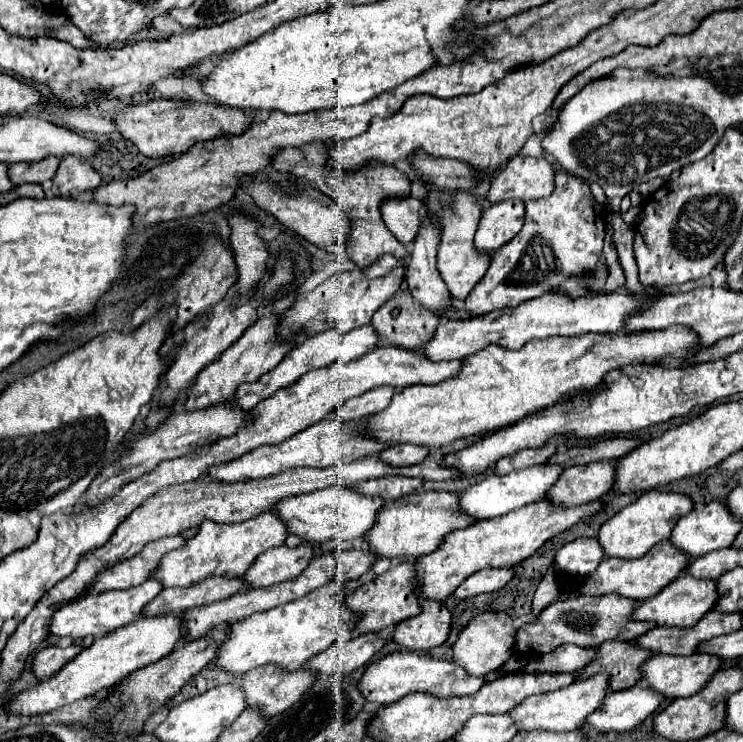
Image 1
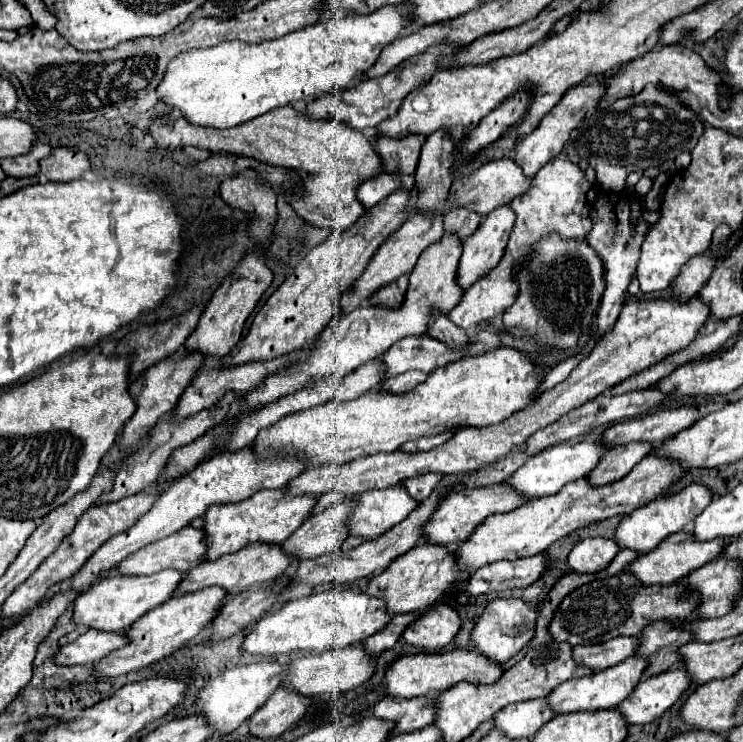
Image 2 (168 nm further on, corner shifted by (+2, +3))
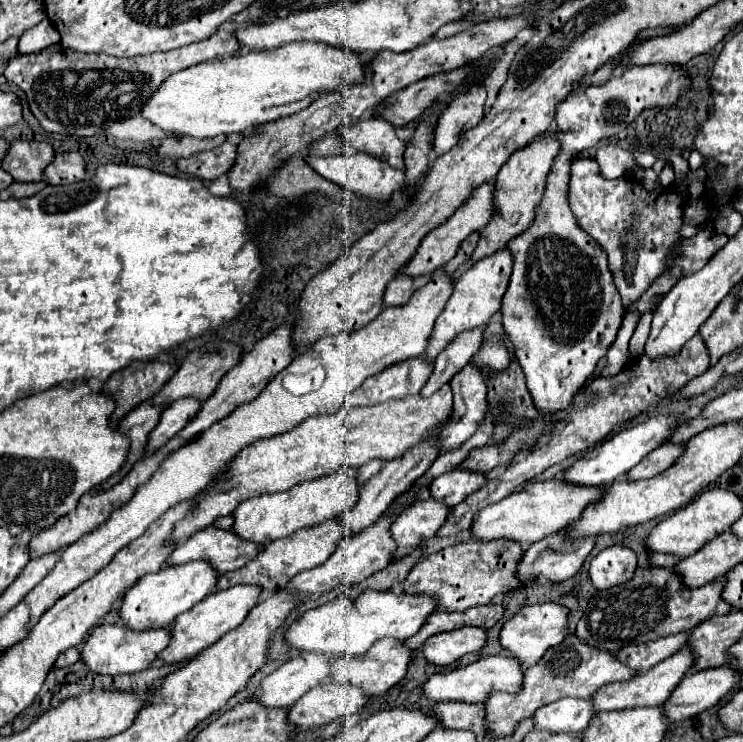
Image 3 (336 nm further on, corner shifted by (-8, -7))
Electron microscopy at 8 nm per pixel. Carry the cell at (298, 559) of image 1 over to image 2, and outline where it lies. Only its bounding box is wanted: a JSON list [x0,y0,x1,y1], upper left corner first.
[282,498,350,560]

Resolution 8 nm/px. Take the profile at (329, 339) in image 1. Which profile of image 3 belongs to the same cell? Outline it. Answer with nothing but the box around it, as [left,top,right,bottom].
[146,398,202,454]

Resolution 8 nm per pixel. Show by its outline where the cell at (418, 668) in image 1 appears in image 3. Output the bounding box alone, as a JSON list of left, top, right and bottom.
[422,656,524,702]

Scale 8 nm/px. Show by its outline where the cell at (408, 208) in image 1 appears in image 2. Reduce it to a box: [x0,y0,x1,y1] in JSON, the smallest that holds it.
[356,172,414,208]

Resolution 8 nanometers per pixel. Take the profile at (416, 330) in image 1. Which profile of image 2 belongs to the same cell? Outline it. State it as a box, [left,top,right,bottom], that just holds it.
[368,276,408,308]

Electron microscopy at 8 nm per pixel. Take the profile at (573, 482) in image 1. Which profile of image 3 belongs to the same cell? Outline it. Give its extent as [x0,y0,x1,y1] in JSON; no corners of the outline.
[626,444,684,482]

